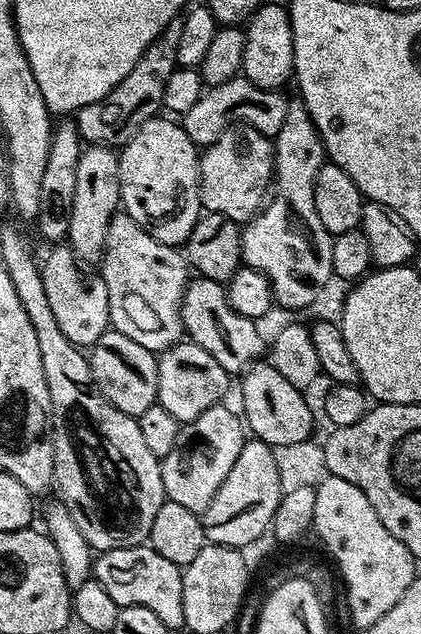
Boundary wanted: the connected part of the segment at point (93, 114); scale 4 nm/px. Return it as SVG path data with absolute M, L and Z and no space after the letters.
M177 17L162 29L162 33L138 57L134 69L106 93L104 99L82 107L75 112L76 128L80 130L80 138L85 144L93 147L123 148L125 143L138 133L138 129L146 121L157 118L158 112L164 106L166 81L170 81L170 73L174 73L178 66L178 40L182 37L182 18Z

